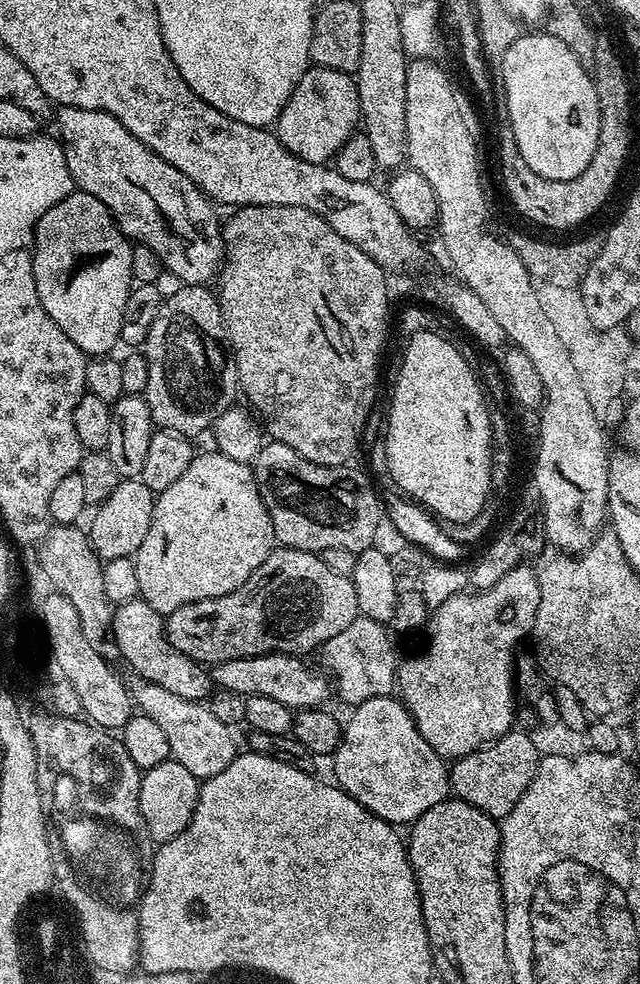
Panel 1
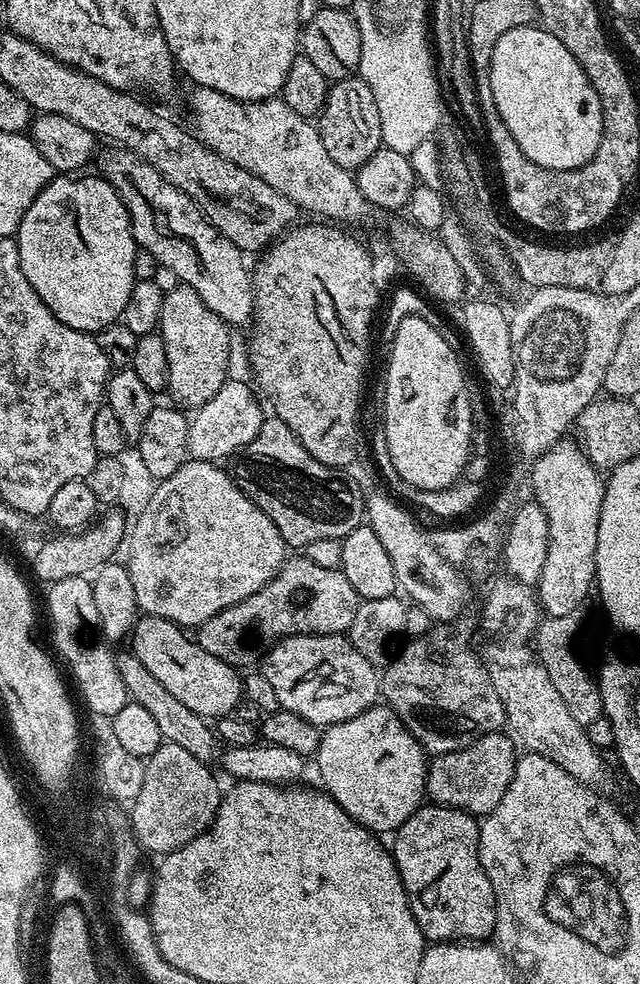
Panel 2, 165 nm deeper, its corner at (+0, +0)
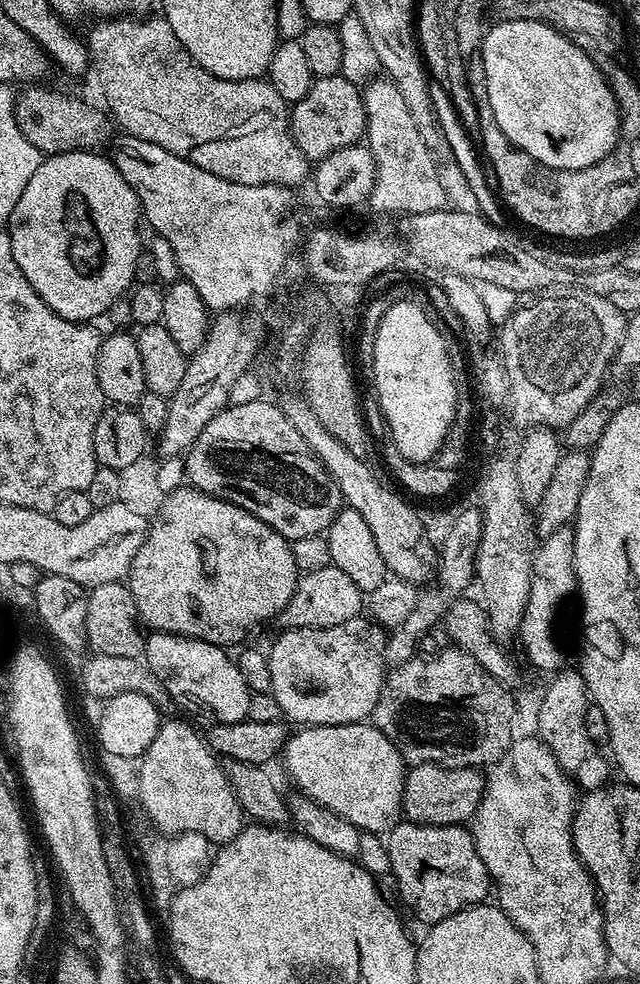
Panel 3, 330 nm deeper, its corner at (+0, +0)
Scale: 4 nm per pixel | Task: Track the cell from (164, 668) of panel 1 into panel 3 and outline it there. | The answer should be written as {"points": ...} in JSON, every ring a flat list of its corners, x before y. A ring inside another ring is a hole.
{"points":[[153,631,151,635,145,639,142,659,165,687,176,708,213,716,211,719,218,724,236,724,248,719,252,693,246,682,242,682,235,659,228,657,221,645,173,632]]}

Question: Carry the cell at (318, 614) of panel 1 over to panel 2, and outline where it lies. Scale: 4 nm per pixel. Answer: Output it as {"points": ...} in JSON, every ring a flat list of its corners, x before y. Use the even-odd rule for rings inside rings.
{"points":[[303,558,285,559,277,574,258,594,250,594,242,602,206,618,195,629,194,639,206,654,214,654,222,662,237,670,247,669,261,659,278,640,286,636,334,636,347,633,354,622,356,607,361,599,354,586,339,568,326,570,326,566,314,566]]}

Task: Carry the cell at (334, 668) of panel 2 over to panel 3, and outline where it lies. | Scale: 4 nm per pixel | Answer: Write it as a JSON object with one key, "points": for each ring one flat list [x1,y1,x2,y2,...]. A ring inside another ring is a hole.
{"points":[[361,614,342,622,338,626,329,628,290,628,281,631,281,636,272,644,272,649,267,649,266,655,270,662,270,682,272,683,271,692,274,698,278,698,278,706,285,717,289,716,292,720,297,720,300,726,319,726,321,724,359,724,367,721,371,717,374,706,380,697,380,691,384,685,386,675,386,665,384,662,384,641,385,633,379,624,373,622,367,615]]}

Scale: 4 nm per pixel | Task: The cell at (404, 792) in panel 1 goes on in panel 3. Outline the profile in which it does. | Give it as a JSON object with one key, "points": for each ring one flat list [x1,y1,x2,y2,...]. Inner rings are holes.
{"points":[[371,722,359,724,321,724,319,726,304,726,293,731,284,744,282,761,288,767,290,775,296,779,296,784,303,795,314,802,328,807,336,815,340,815,360,829,361,833,387,833,394,825,401,823,402,805,404,802,404,778,406,762,400,756,400,751,390,742,382,730,378,730]]}

